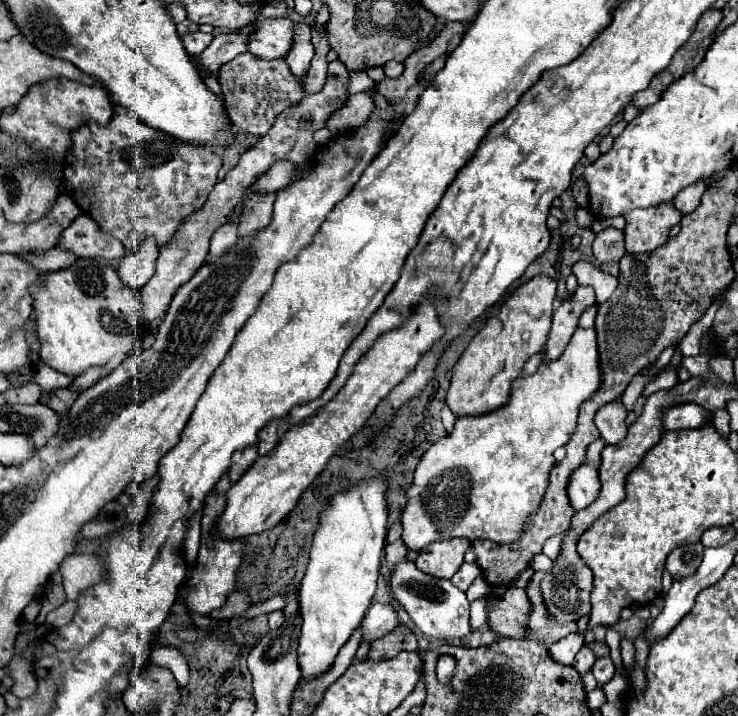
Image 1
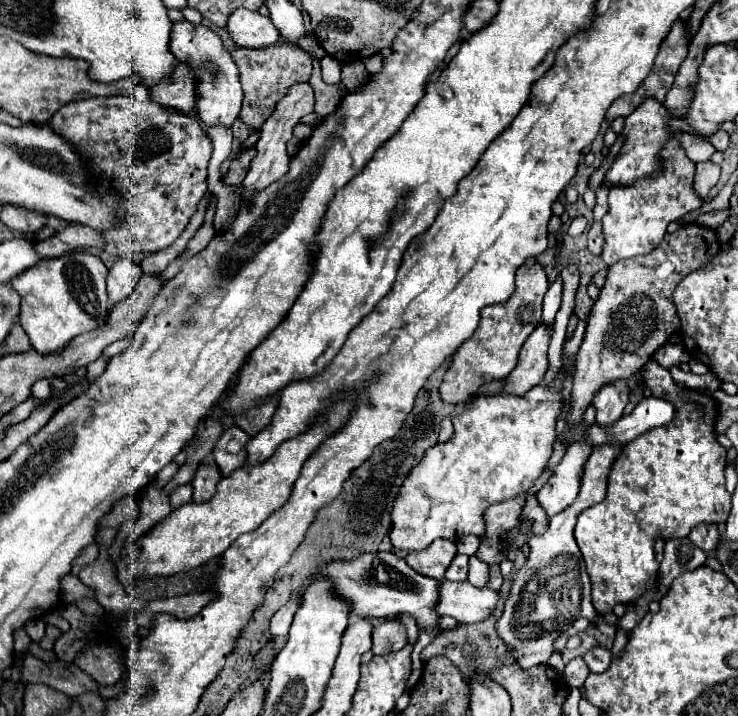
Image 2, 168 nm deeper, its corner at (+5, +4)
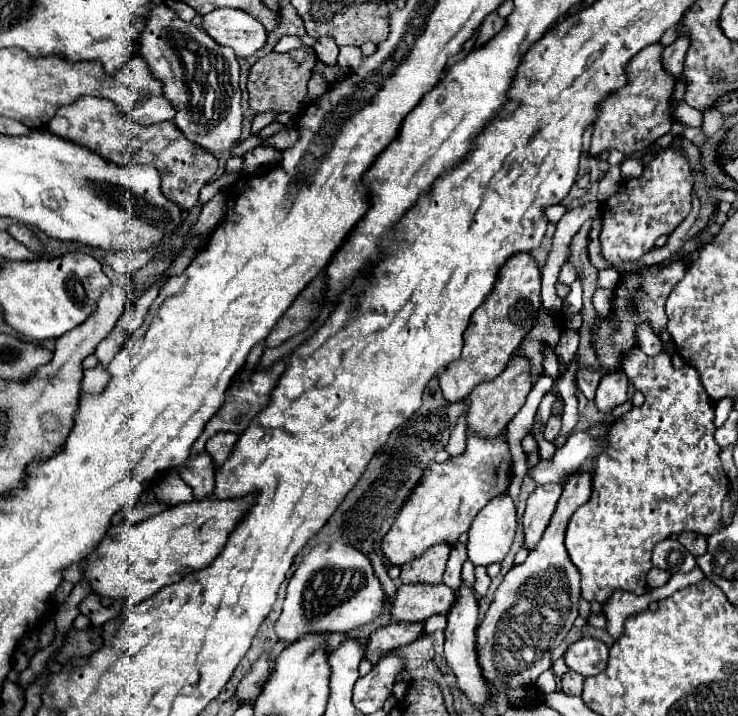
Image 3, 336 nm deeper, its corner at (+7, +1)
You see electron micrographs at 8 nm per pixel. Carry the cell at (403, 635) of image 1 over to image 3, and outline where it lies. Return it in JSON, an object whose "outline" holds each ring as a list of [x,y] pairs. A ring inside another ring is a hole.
{"outline":[[[390,623],[386,627],[376,629],[370,635],[368,651],[388,653],[396,647],[408,645],[410,641],[416,641],[424,631],[424,623]]]}

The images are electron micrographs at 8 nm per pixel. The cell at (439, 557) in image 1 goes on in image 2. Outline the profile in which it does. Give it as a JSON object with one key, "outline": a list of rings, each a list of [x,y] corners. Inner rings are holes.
{"outline":[[[436,540],[432,542],[432,546],[424,550],[410,552],[406,556],[406,562],[424,576],[444,580],[444,572],[454,560],[454,556],[456,556],[456,544],[452,540]]]}

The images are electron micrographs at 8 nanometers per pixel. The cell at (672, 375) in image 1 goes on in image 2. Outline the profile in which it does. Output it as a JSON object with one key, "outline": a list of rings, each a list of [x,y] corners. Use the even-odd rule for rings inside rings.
{"outline":[[[666,342],[656,354],[654,354],[654,360],[664,366],[664,368],[672,368],[672,366],[678,366],[678,364],[684,364],[690,360],[690,356],[686,354],[686,350],[682,348],[682,344],[672,344],[672,342]]]}

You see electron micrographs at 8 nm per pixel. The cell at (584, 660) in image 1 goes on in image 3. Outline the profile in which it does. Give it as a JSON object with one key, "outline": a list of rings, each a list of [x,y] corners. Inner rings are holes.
{"outline":[[[568,671],[568,673],[562,677],[562,681],[560,681],[562,691],[564,691],[566,695],[580,695],[580,693],[582,693],[582,683],[584,683],[584,677],[578,675],[578,673],[574,673],[574,671]]]}

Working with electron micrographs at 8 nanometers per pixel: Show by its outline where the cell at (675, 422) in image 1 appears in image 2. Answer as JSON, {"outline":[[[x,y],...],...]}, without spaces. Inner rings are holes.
{"outline":[[[650,396],[650,398],[644,398],[630,416],[620,418],[620,422],[612,426],[612,430],[604,430],[602,426],[594,424],[588,430],[588,440],[592,446],[608,444],[608,442],[628,444],[652,428],[670,424],[674,418],[676,418],[676,410],[672,402]]]}

